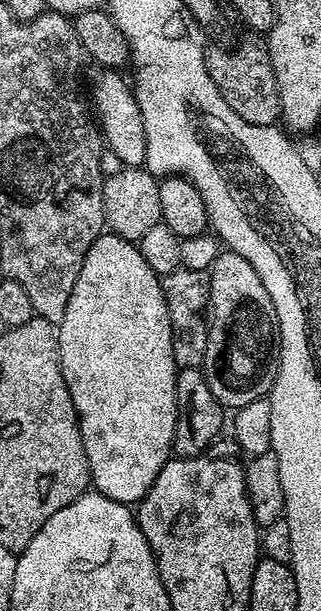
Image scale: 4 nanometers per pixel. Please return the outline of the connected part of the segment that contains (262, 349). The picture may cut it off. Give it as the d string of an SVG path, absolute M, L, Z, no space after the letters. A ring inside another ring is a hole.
M219 252L208 272L208 351L201 371L208 379L208 387L212 387L212 395L216 395L223 407L233 411L269 394L278 374L282 340L272 295L268 295L264 283L260 283L260 275L256 275L256 267L244 255Z

